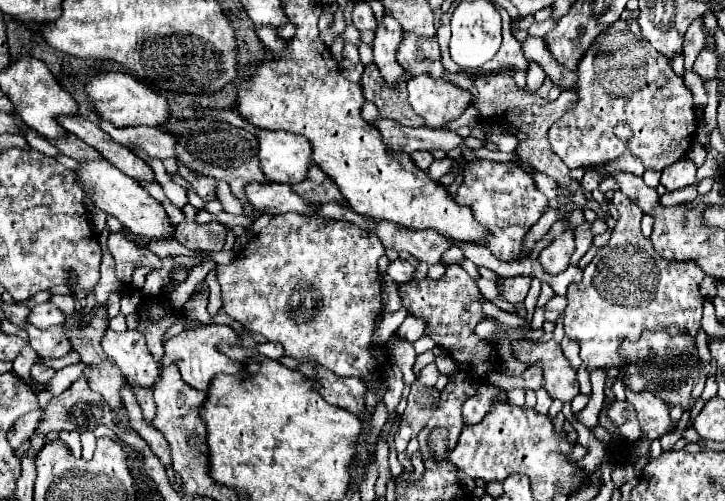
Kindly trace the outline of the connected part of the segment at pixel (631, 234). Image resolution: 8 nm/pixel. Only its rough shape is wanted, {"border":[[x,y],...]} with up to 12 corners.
{"border":[[623,192],[611,240],[567,288],[587,370],[643,330],[697,334],[703,270],[661,258]]}

